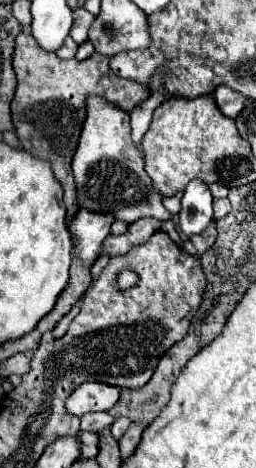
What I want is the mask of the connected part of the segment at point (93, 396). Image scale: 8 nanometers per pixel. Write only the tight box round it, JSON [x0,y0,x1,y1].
[66,383,120,417]

